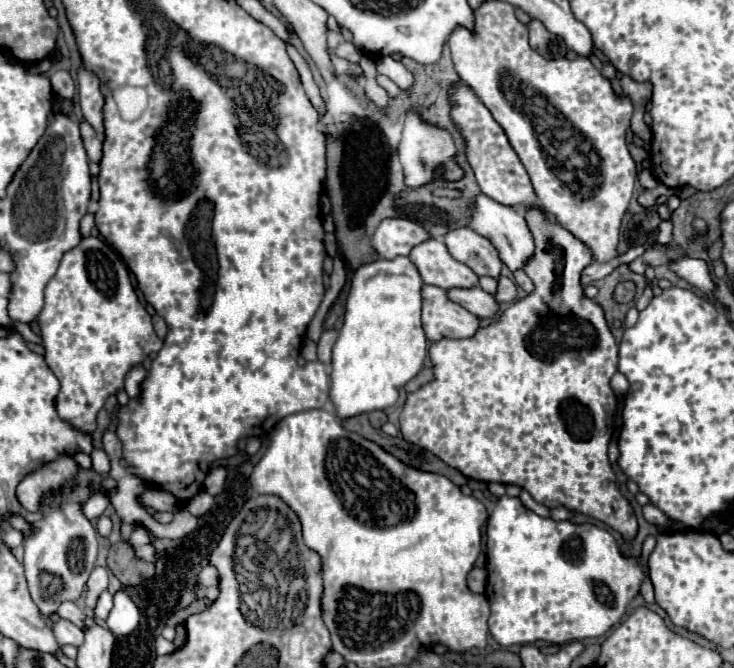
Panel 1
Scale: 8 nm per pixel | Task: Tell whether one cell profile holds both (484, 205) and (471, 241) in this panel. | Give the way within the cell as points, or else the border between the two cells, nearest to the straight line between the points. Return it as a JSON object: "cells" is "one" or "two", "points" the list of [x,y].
{"cells":"two","points":[[470,228],[476,231],[478,235],[486,237],[494,245],[497,252],[500,252],[500,259],[505,263],[505,266]]}

